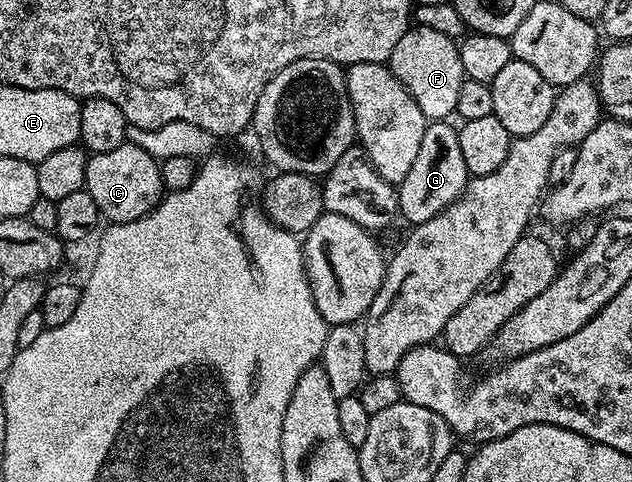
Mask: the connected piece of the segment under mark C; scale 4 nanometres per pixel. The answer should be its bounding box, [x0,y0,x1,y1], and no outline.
[85,143,163,223]

